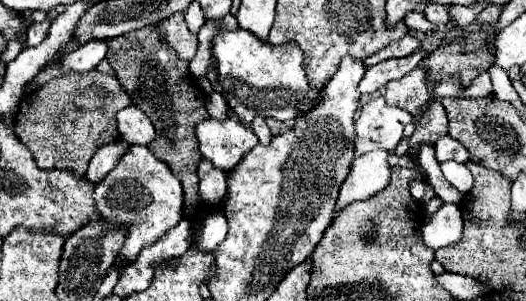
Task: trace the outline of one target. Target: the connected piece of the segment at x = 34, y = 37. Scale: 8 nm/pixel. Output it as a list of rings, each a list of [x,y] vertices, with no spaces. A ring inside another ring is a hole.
[[[47,17],[43,23],[39,23],[35,27],[29,27],[27,29],[27,45],[29,47],[37,47],[45,39],[45,35],[49,31],[49,25],[51,25],[51,17]]]

